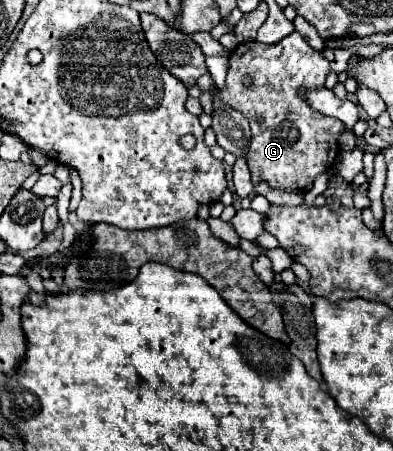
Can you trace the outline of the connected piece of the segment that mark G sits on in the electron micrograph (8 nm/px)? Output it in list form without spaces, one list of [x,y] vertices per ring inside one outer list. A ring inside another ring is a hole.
[[[292,32],[274,46],[244,42],[230,54],[226,84],[216,96],[220,102],[242,112],[252,124],[252,142],[246,162],[254,186],[266,182],[270,188],[280,190],[310,190],[314,178],[332,168],[340,152],[336,136],[340,136],[344,124],[312,110],[298,96],[300,88],[322,88],[328,74],[328,60],[312,50],[298,32]],[[246,76],[252,80],[248,88],[244,84]],[[256,116],[262,116],[264,122],[256,122]]]

